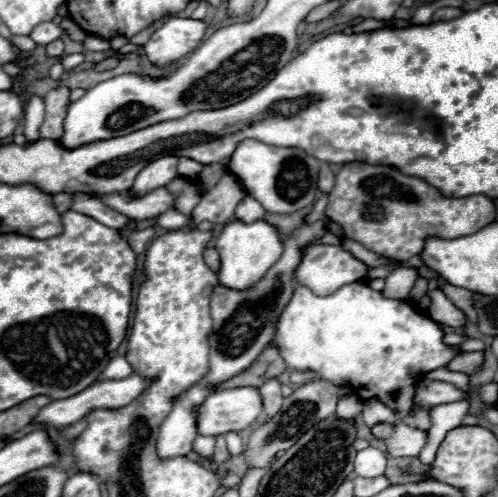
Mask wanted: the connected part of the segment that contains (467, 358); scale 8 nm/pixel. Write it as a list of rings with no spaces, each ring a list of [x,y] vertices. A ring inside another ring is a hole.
[[[462,352],[462,354],[456,354],[450,362],[448,362],[448,370],[458,370],[458,372],[464,372],[464,374],[470,374],[474,372],[478,366],[482,364],[482,354],[480,352]]]

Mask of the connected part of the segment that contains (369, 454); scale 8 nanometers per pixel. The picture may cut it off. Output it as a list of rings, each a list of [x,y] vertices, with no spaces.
[[[364,448],[354,458],[354,474],[362,478],[376,478],[382,476],[386,470],[386,452],[378,448]]]

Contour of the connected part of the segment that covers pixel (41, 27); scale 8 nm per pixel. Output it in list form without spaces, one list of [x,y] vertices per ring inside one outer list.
[[[42,22],[42,24],[38,24],[38,26],[30,32],[30,38],[32,38],[36,44],[46,46],[46,44],[50,44],[52,40],[60,38],[62,32],[64,32],[64,30],[62,30],[58,24],[54,24],[54,22]]]

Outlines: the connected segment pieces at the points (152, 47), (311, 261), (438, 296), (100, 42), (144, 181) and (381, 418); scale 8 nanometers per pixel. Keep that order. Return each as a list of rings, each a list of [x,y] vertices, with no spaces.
[[[170,16],[170,20],[166,20],[162,28],[152,34],[150,42],[144,46],[144,52],[156,68],[166,68],[196,50],[204,34],[206,22]]]
[[[310,244],[306,256],[302,256],[302,264],[298,264],[298,272],[294,272],[294,278],[314,294],[328,296],[346,284],[362,280],[366,272],[368,266],[340,246]]]
[[[432,290],[426,293],[432,298],[432,304],[428,308],[428,316],[442,324],[442,326],[450,326],[450,328],[462,328],[466,322],[466,316],[444,296],[442,290]]]
[[[88,34],[86,40],[82,42],[82,46],[85,50],[89,51],[107,51],[111,48],[110,41],[104,40],[99,36],[94,36],[93,34]]]
[[[162,156],[154,162],[150,162],[134,180],[132,188],[134,192],[152,192],[154,188],[168,186],[176,176],[178,168],[178,158],[176,156]]]
[[[366,400],[364,416],[366,416],[366,420],[372,420],[372,426],[378,422],[396,422],[398,420],[398,416],[394,412],[390,412],[390,408],[386,408],[386,404],[382,404],[380,400]]]

